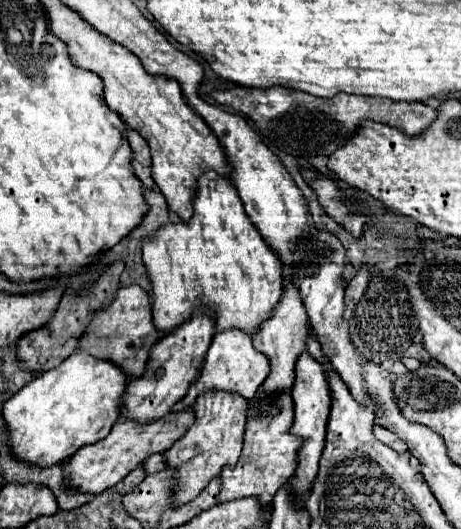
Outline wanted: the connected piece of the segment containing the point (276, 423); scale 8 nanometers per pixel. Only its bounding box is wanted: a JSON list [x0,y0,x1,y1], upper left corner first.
[217,391,301,507]

